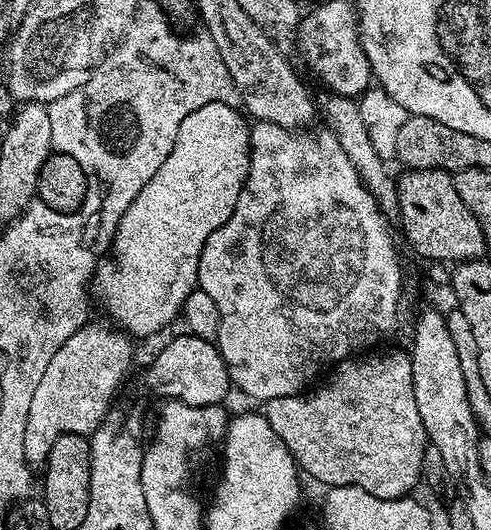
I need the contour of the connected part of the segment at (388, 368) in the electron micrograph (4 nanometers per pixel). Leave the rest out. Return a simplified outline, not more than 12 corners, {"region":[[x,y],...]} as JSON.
{"region":[[406,352],[265,416],[323,487],[397,499],[428,444]]}

